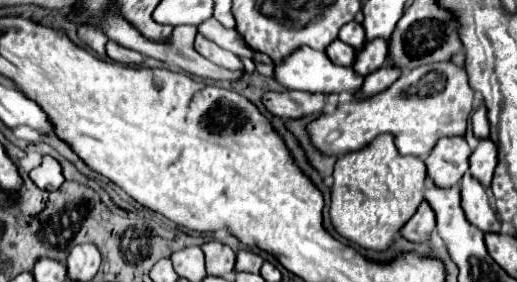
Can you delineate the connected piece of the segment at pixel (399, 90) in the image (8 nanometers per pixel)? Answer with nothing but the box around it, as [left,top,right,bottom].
[305,62,473,158]

